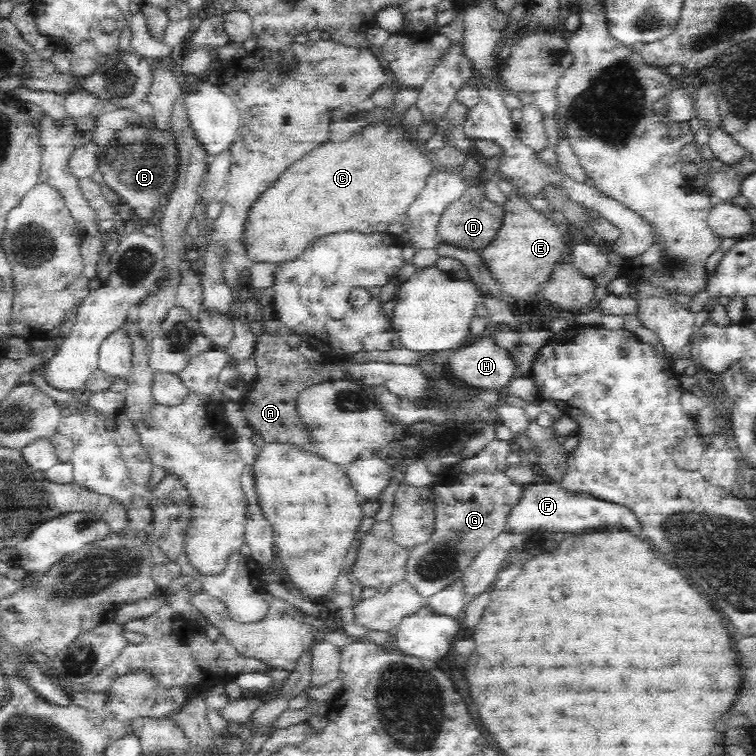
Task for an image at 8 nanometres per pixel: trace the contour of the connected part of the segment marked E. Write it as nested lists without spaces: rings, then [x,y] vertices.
[[[514,188],[503,206],[505,216],[501,230],[490,247],[480,250],[484,263],[495,280],[502,283],[509,301],[530,302],[541,295],[542,285],[550,280],[554,266],[568,257],[566,231],[556,226],[546,214],[536,212],[530,202]]]

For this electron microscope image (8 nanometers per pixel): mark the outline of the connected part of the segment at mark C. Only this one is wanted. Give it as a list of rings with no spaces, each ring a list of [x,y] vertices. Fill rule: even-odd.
[[[372,124],[365,126],[340,144],[322,144],[298,162],[286,168],[254,202],[241,238],[246,259],[253,264],[276,265],[292,263],[302,252],[314,244],[318,236],[356,232],[359,234],[387,233],[390,224],[406,214],[424,188],[426,177],[434,173],[432,155],[422,153],[420,147],[404,136],[395,126]]]

